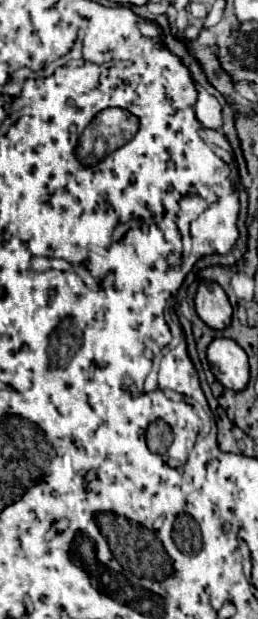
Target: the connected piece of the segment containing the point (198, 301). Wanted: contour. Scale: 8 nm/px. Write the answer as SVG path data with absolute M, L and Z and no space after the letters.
M199 282L195 292L195 310L199 318L213 330L221 330L231 324L231 304L227 294L215 282Z

